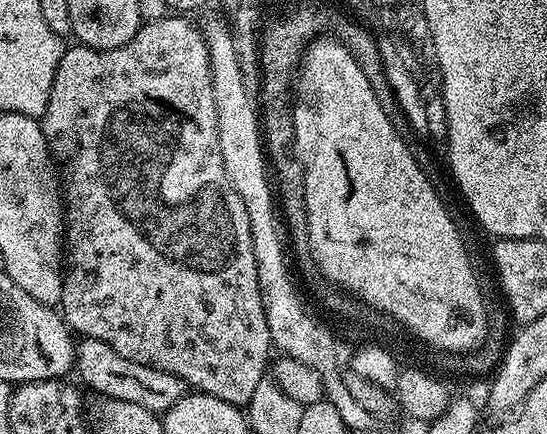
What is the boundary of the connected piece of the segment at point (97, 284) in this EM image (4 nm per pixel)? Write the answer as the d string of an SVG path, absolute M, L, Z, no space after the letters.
M168 17L146 21L139 26L130 41L117 49L98 51L82 45L68 46L57 65L53 89L49 93L49 105L41 122L47 148L51 150L51 158L55 161L61 180L65 208L65 270L61 314L76 336L105 341L109 349L117 349L121 357L129 357L129 361L137 361L137 365L149 365L165 373L173 373L188 388L242 408L251 400L253 393L264 386L269 371L267 354L273 351L273 344L257 281L249 213L245 213L245 201L241 201L237 189L231 187L225 173L225 161L221 157L207 41L204 32L200 28L198 31L187 19L190 18Z

